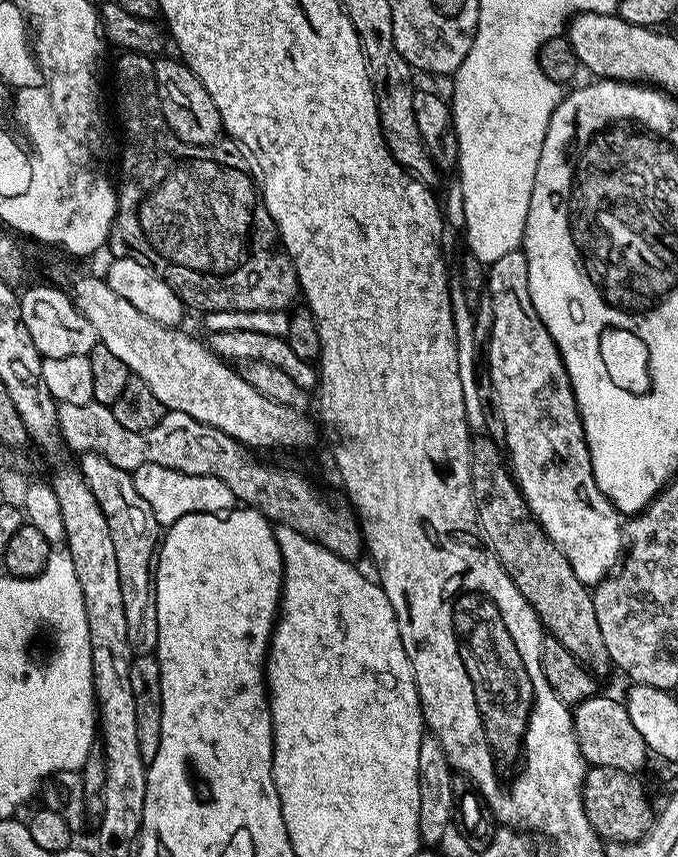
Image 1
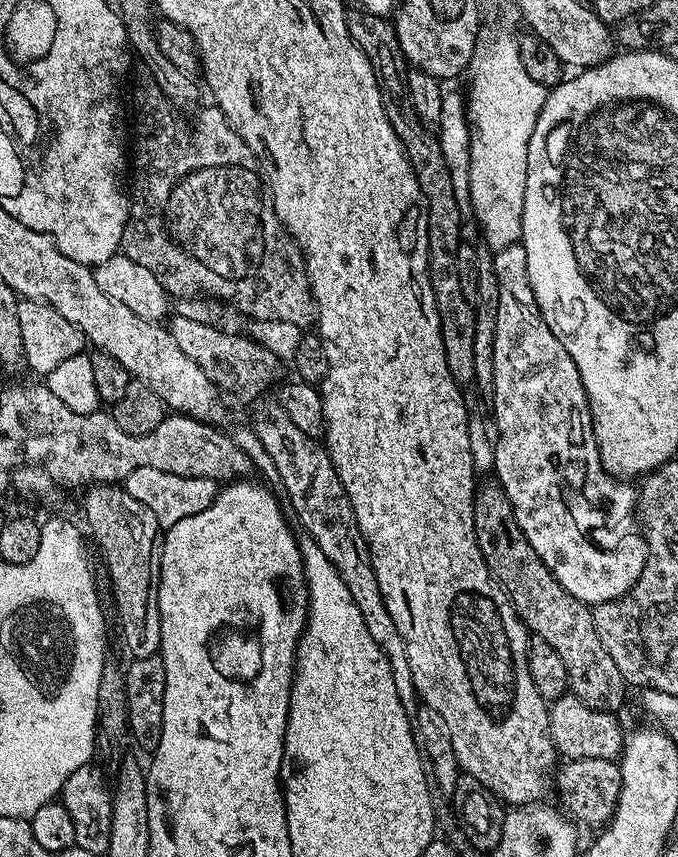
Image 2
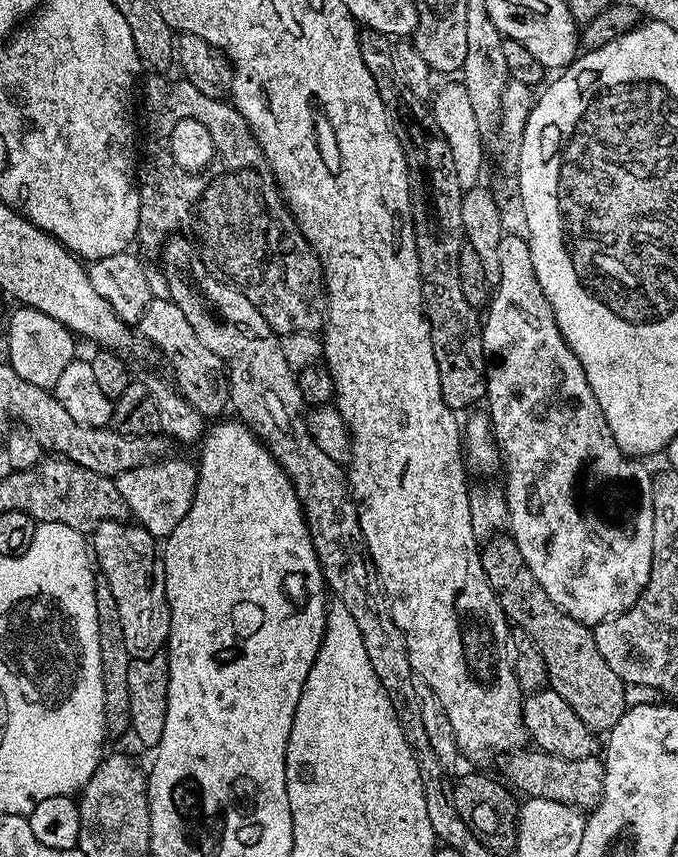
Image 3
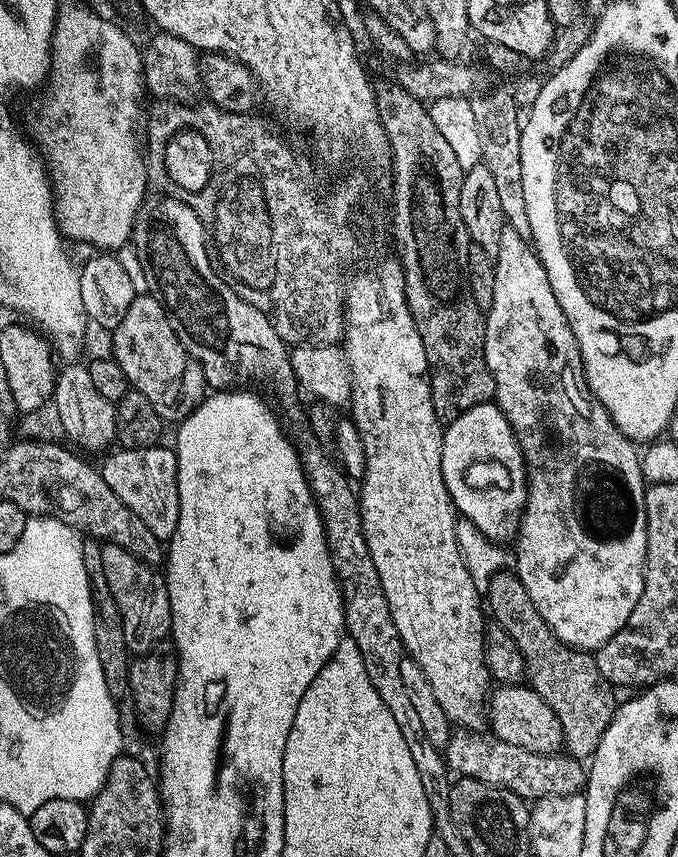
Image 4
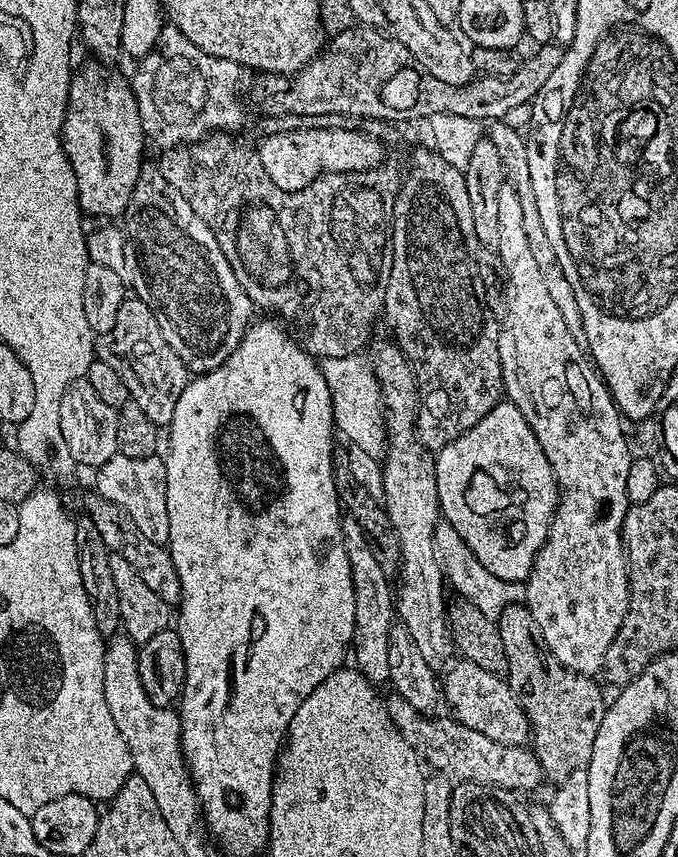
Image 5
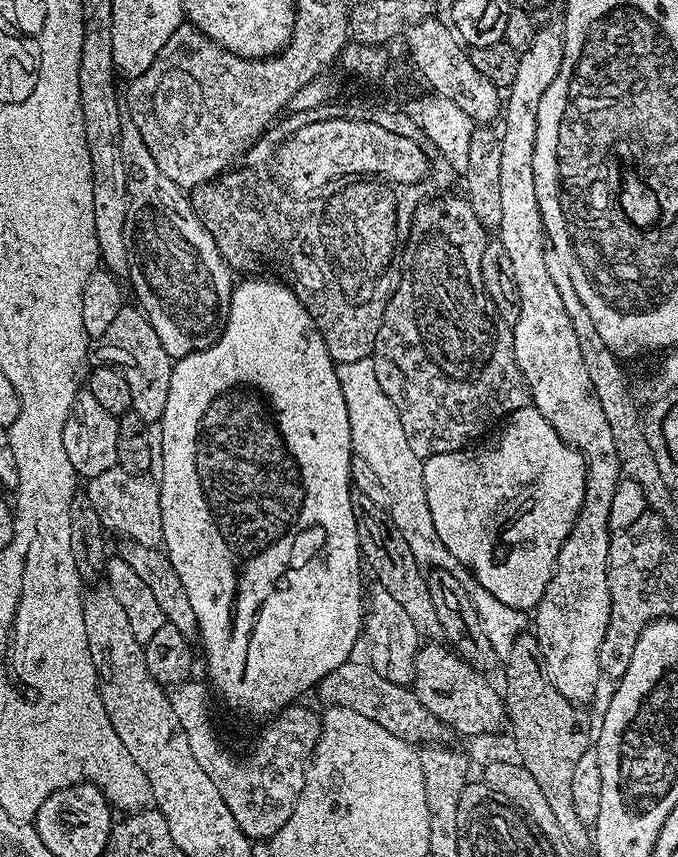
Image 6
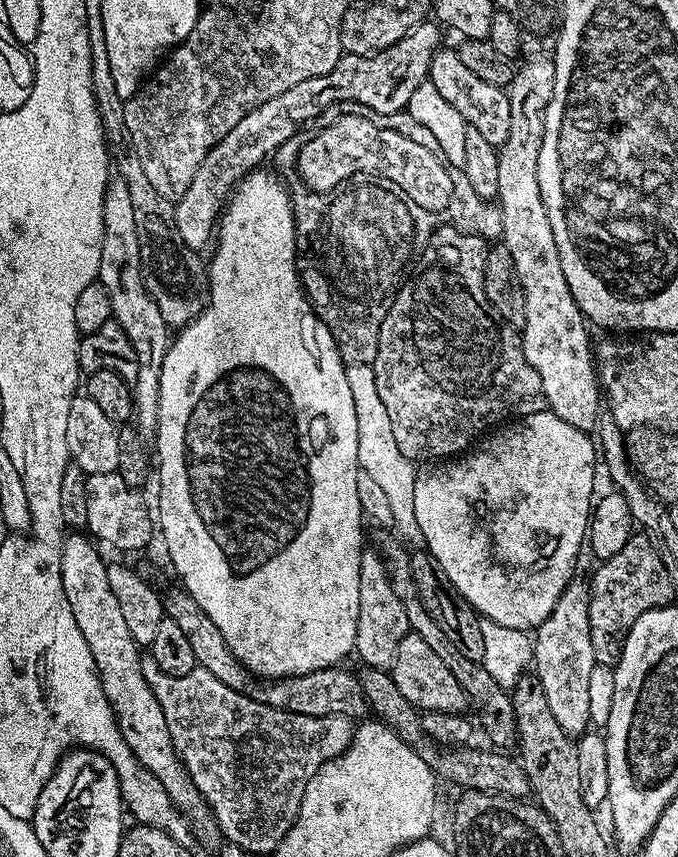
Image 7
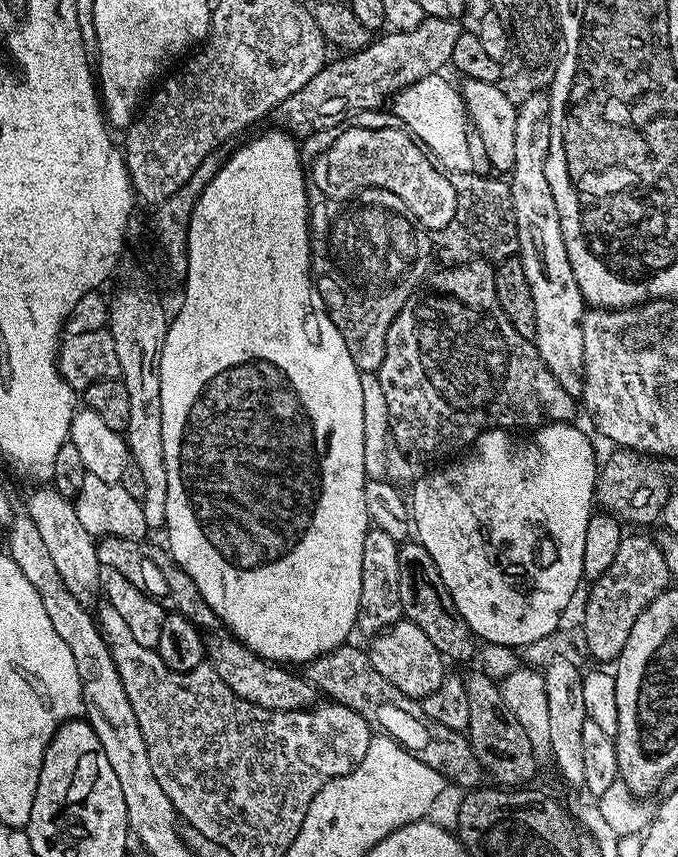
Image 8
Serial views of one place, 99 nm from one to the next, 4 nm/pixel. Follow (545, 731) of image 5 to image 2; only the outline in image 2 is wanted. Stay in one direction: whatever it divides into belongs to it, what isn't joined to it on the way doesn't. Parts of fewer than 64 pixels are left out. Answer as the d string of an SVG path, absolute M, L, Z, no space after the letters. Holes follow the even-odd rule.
M491 483L481 492L479 489L472 509L478 550L482 550L482 558L491 570L492 577L510 598L529 633L546 638L558 658L562 658L571 695L599 712L619 713L619 708L624 704L626 685L618 666L614 666L614 658L606 654L606 646L602 646L602 638L598 638L592 608L562 590L558 578L550 574L546 562L542 562L540 556L534 554L534 546L526 542L526 534L522 534L514 518L510 498L506 498L499 483Z

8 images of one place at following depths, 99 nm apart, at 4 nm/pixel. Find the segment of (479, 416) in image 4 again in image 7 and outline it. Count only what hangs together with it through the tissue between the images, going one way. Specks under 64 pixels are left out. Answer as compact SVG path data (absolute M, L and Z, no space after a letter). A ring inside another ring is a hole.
M550 410L535 412L517 419L507 426L485 435L479 441L479 444L480 449L477 452L469 451L459 458L432 462L436 464L430 465L429 468L421 467L417 471L416 481L414 482L414 518L418 522L423 547L432 555L436 565L442 570L446 570L446 578L450 578L450 582L454 582L458 594L462 594L462 598L466 598L468 605L477 614L490 622L498 622L498 626L506 626L510 630L522 630L531 633L539 628L542 622L546 622L546 618L550 618L550 610L554 610L558 598L562 598L566 586L574 579L575 572L572 571L576 568L576 555L579 554L580 548L582 552L585 547L588 519L592 516L592 505L594 503L592 491L596 488L598 448L589 433L570 426L570 422L562 422L562 418L558 418L558 414L554 414Z

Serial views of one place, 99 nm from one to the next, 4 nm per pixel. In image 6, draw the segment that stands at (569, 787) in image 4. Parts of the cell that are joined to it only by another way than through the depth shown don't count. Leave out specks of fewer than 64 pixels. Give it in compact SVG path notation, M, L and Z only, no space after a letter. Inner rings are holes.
M347 660L345 664L338 666L338 670L330 670L330 674L320 680L318 693L320 692L321 698L325 700L325 705L358 710L358 714L370 718L370 722L378 722L382 730L390 730L394 738L402 738L402 742L413 746L447 741L450 730L441 720L434 718L434 714L430 714L430 710L426 710L422 702L418 702L411 687L382 678L382 674L378 674L378 670L374 670L371 664L359 664L358 660Z

